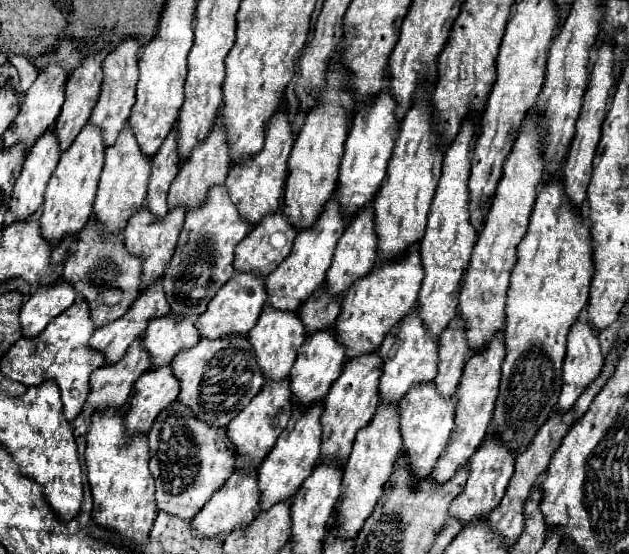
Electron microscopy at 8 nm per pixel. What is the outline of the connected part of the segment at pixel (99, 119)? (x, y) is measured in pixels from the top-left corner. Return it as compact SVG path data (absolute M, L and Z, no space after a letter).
M125 39L113 53L109 53L105 57L101 95L99 95L97 105L93 107L91 117L89 117L89 121L97 129L101 129L101 133L103 133L103 145L105 147L111 147L117 141L121 129L125 127L125 123L129 119L131 107L135 103L135 85L137 85L137 77L139 77L139 71L137 71L137 53L139 51L141 51L139 43L135 43L133 39Z

